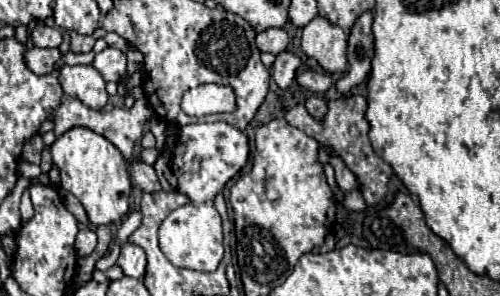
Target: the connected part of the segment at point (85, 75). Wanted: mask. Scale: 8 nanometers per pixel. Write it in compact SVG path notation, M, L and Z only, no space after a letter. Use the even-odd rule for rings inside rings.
M62 65L58 81L66 95L78 97L90 109L102 109L108 101L106 81L92 65Z

